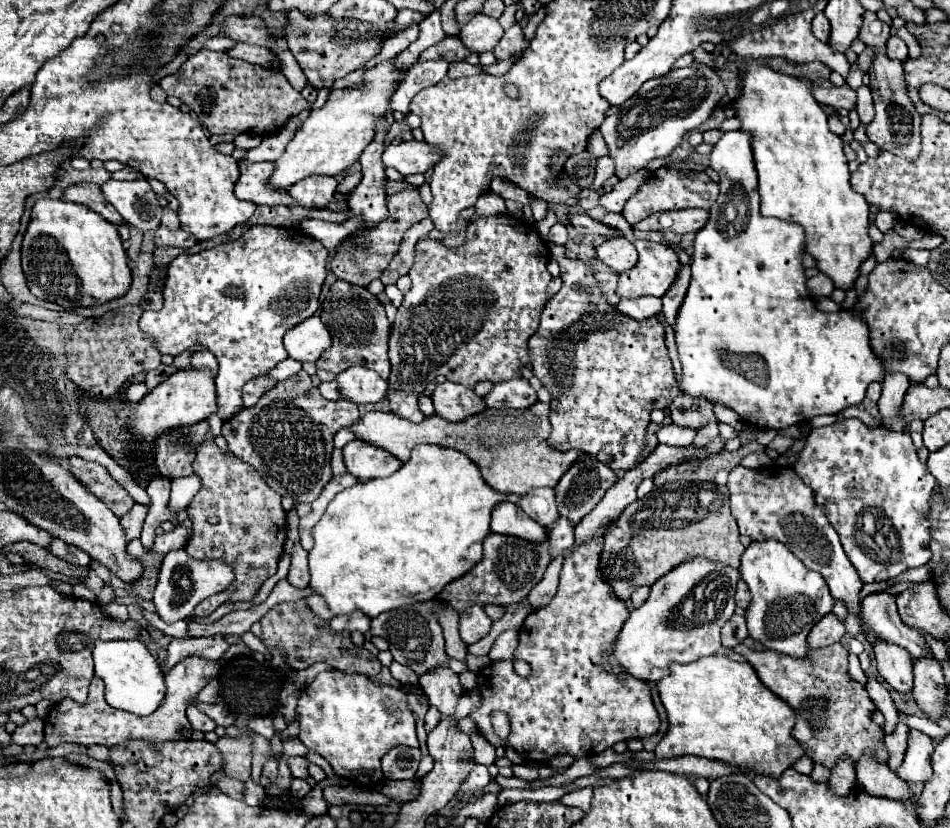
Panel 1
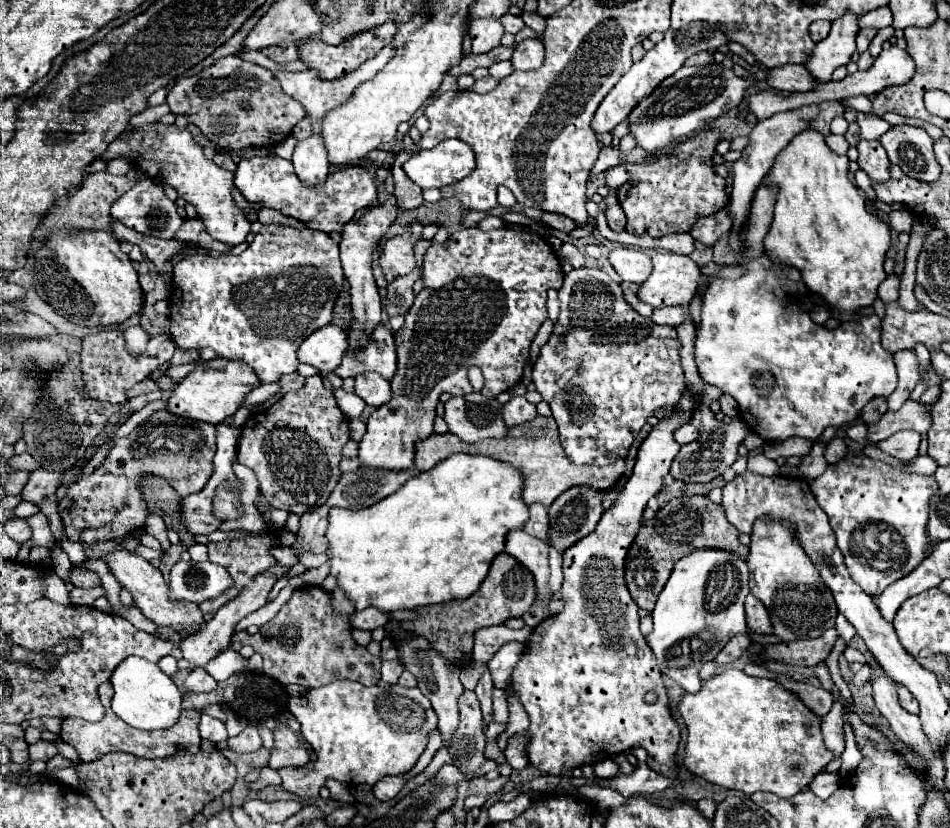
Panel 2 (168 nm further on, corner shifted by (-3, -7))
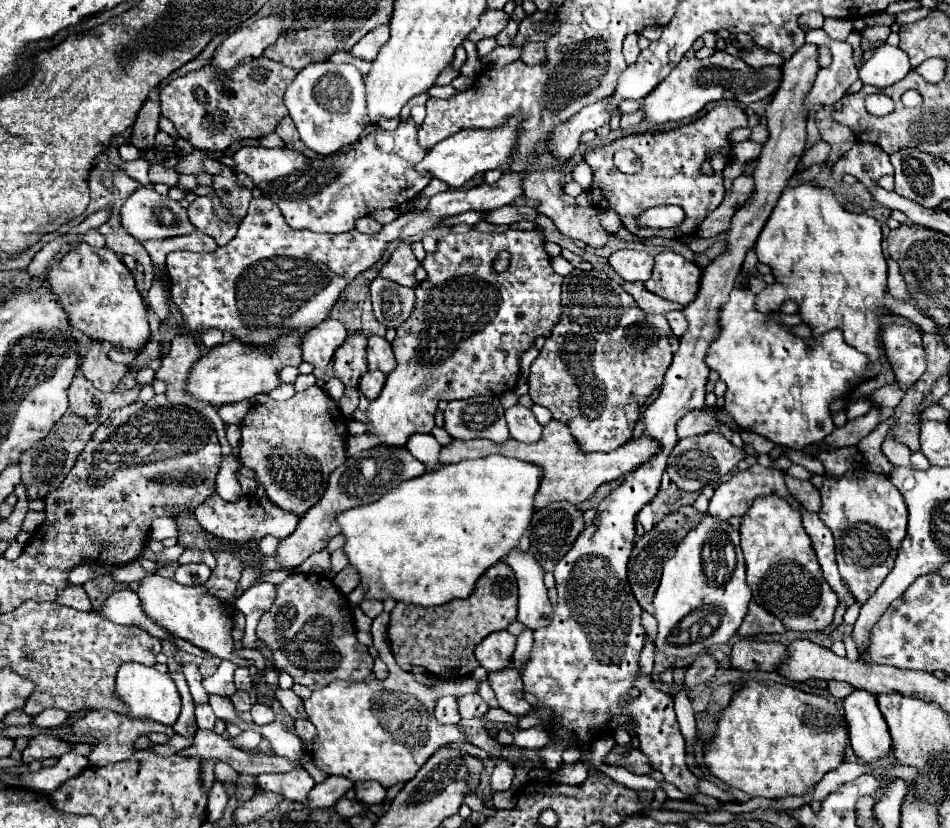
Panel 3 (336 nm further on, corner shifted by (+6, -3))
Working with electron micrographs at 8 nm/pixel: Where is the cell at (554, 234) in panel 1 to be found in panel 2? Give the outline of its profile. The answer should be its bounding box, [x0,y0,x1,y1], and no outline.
[557,243,585,269]

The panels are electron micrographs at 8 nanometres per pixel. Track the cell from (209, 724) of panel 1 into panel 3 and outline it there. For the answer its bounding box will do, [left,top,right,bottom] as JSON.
[196,705,216,729]

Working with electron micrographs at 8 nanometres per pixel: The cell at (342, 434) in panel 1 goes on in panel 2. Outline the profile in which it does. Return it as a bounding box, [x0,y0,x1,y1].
[349,418,366,442]

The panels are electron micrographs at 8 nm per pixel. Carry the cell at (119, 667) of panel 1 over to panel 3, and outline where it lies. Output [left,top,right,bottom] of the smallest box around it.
[116,663,180,725]

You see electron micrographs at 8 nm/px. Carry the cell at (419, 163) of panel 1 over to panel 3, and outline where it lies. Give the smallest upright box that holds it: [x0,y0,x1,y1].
[416,117,520,189]

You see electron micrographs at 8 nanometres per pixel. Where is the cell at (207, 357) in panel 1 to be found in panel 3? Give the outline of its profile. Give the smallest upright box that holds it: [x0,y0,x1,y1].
[202,329,222,349]

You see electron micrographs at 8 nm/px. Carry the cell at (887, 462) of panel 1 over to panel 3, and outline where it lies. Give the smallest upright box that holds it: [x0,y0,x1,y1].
[820,469,908,603]

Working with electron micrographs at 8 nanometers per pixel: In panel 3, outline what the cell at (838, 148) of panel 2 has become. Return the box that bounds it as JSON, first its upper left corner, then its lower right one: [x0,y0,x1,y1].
[800,141,830,167]

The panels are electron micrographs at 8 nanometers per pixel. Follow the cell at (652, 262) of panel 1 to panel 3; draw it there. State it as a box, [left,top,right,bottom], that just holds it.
[644,251,702,305]

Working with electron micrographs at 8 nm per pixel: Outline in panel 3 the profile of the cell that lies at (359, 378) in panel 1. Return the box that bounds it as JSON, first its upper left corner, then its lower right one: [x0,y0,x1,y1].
[358,371,386,401]

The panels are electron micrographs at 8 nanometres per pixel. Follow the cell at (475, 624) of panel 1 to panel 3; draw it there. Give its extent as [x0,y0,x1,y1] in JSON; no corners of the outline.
[474,631,516,673]

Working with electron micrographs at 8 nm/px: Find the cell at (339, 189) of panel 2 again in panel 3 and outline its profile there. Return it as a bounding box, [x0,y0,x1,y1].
[230,119,430,233]

